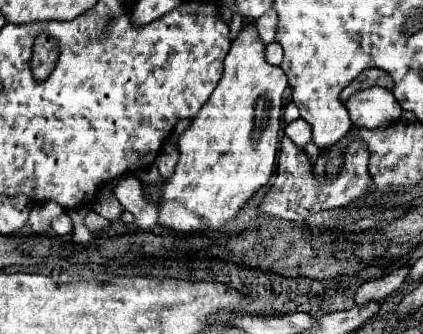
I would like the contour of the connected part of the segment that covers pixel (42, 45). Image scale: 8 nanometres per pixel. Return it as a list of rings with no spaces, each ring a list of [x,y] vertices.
[[[38,35],[34,41],[34,55],[32,55],[32,75],[38,83],[48,79],[56,67],[56,59],[60,55],[58,43],[48,35]]]

